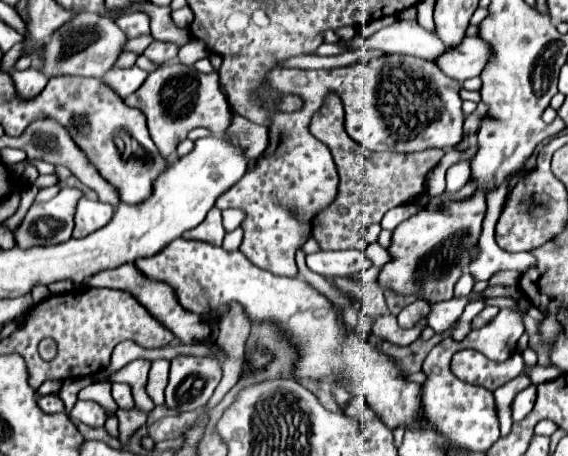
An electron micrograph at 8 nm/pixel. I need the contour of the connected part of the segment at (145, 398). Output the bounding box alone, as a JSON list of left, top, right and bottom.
[109,360,153,412]

